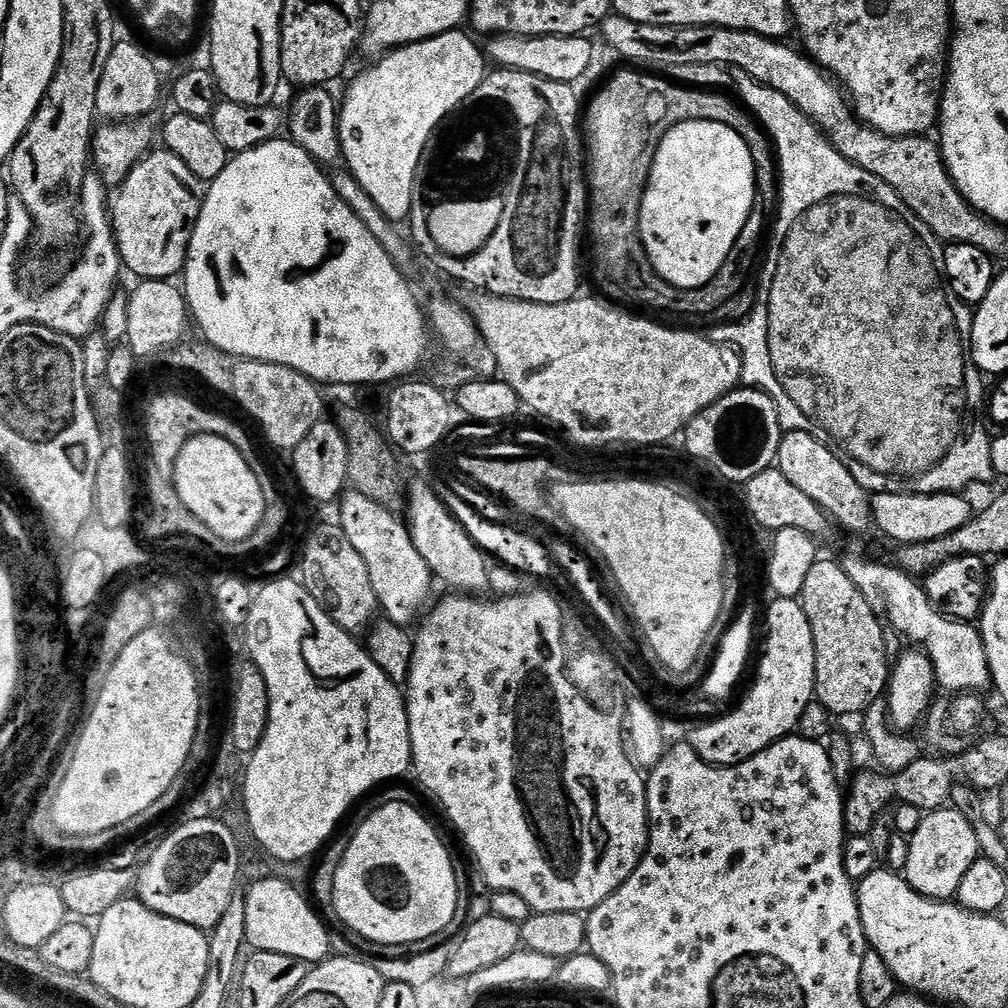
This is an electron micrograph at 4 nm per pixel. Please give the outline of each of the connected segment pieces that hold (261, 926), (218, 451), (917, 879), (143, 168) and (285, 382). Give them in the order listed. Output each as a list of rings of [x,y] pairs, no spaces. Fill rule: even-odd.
[[[284,880],[258,881],[246,892],[247,943],[257,952],[290,954],[292,958],[305,960],[309,966],[329,959],[333,933],[327,923],[320,921],[319,914],[315,912],[317,909],[309,904],[298,889],[291,888]]]
[[[205,434],[185,442],[178,454],[174,483],[186,510],[202,518],[215,536],[237,544],[258,530],[265,507],[262,486],[251,463],[221,436]]]
[[[951,806],[927,813],[908,845],[910,858],[906,858],[902,875],[912,888],[931,900],[951,901],[958,886],[962,886],[966,870],[970,870],[970,866],[974,866],[974,862],[982,856],[974,826],[966,820],[965,814]]]
[[[153,150],[134,166],[127,179],[119,187],[116,205],[111,205],[110,215],[115,229],[123,267],[132,271],[140,280],[167,280],[179,277],[188,262],[194,228],[200,217],[206,195],[205,181],[200,180],[182,158],[167,150]]]
[[[241,359],[234,367],[231,395],[260,423],[264,436],[276,448],[295,450],[325,415],[324,396],[317,381],[298,370],[261,360]]]

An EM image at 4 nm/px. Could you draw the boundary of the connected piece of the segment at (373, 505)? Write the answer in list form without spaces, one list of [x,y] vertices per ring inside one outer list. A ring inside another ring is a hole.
[[[357,490],[345,491],[339,497],[339,504],[340,529],[365,559],[366,568],[370,570],[370,582],[374,585],[376,602],[383,615],[395,624],[415,625],[429,607],[428,595],[432,592],[434,577],[426,558],[422,558],[422,554],[414,546],[407,523],[397,513],[383,508],[374,498],[368,498]]]

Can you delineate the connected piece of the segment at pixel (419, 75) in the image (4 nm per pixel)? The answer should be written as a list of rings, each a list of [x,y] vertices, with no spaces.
[[[457,30],[407,44],[404,48],[394,48],[381,55],[373,64],[376,65],[366,69],[349,86],[338,108],[342,160],[354,178],[362,182],[362,190],[374,198],[378,210],[382,210],[386,218],[393,222],[407,221],[412,214],[414,186],[418,183],[416,175],[421,160],[425,159],[428,139],[435,132],[437,135],[438,129],[452,115],[453,110],[480,88],[486,75],[486,56],[481,45],[479,48],[464,30]]]

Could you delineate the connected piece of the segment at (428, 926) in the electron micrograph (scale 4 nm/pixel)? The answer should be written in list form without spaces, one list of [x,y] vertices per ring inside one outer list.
[[[384,804],[377,812],[372,812],[360,824],[360,829],[352,832],[352,841],[346,850],[346,858],[336,871],[336,879],[332,882],[332,904],[336,908],[335,915],[350,930],[354,930],[363,940],[369,940],[375,944],[409,944],[410,942],[422,942],[431,936],[439,937],[452,924],[456,916],[456,907],[460,904],[460,888],[456,885],[456,868],[452,865],[452,856],[448,853],[446,845],[440,841],[438,833],[432,829],[432,824],[416,808],[408,804]]]

